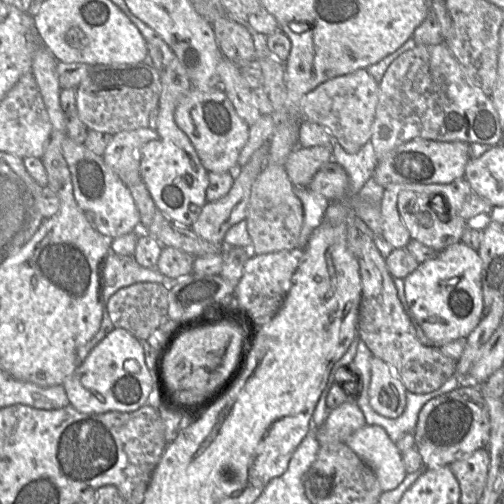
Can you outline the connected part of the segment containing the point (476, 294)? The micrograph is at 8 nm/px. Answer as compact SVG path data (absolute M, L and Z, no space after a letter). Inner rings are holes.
M461 242L454 243L406 276L404 293L408 306L426 336L437 347L466 337L484 314L482 262L478 252Z

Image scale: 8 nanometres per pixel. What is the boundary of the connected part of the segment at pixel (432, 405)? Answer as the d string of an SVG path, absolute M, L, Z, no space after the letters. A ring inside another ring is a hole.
M466 382L428 401L419 412L413 435L415 448L421 455L425 469L449 466L477 449L487 448L490 436L489 414L478 385Z

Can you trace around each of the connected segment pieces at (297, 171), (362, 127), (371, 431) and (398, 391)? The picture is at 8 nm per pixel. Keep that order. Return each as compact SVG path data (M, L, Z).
M329 146L296 147L288 155L284 166L294 187L307 187L321 166L331 160Z
M358 69L352 73L329 79L308 92L301 101L301 122L303 119L324 127L334 138L334 142L348 153L357 153L370 139L379 98L379 84L366 69Z
M366 424L345 444L374 470L383 492L397 488L406 477L402 453L382 427Z
M377 357L371 359L369 405L379 415L398 418L406 407L407 390L393 367Z

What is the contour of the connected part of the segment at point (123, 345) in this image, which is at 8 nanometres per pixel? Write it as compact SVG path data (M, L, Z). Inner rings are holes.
M114 328L64 380L63 387L70 405L81 413L133 412L147 403L153 389L152 380L153 374L145 363L141 341L122 328ZM126 360L135 360L138 371L125 371Z

